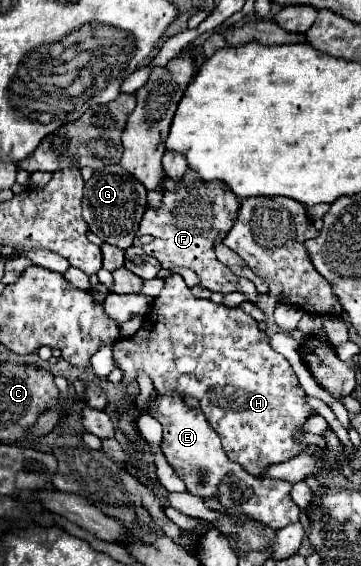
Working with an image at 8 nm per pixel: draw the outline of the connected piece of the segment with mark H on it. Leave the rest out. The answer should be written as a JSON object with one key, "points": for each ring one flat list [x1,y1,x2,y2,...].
{"points":[[180,275,166,277,166,285,154,299,148,317,144,317,142,329,132,337,118,339,112,349,118,369,124,373,124,387,136,383,136,377,142,371,152,379,158,395,196,397,208,423,220,435,226,455,240,463,248,473,260,475,266,465,288,461,304,449,296,445,292,437,312,415,312,409,304,401,304,391,298,387,290,363,268,345,266,333,260,331,258,323,250,315,246,315,240,307,226,307,224,303,194,297]]}

